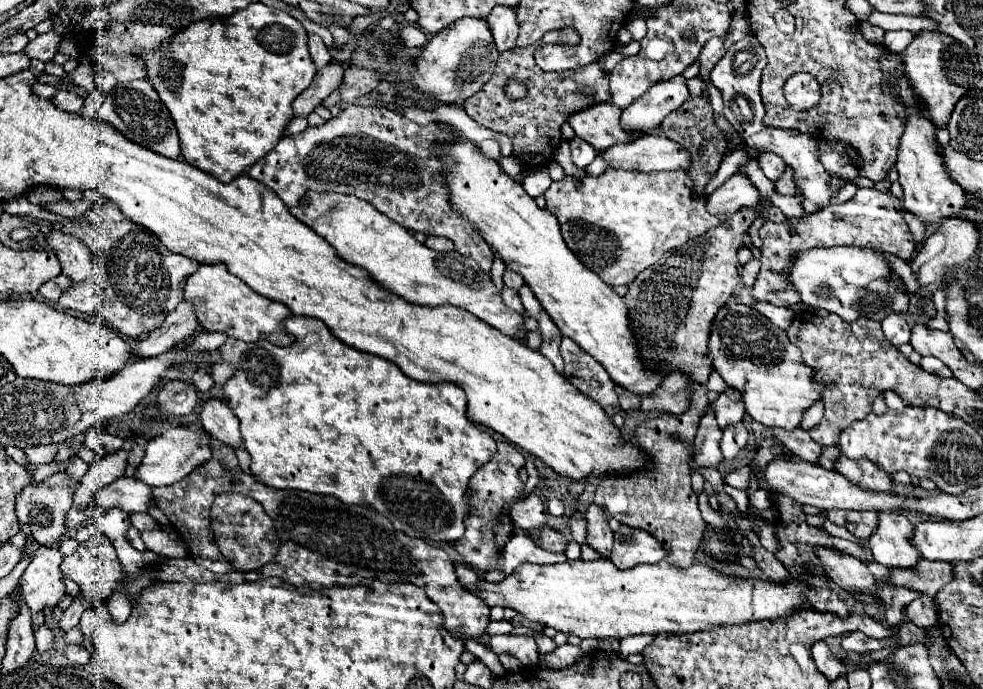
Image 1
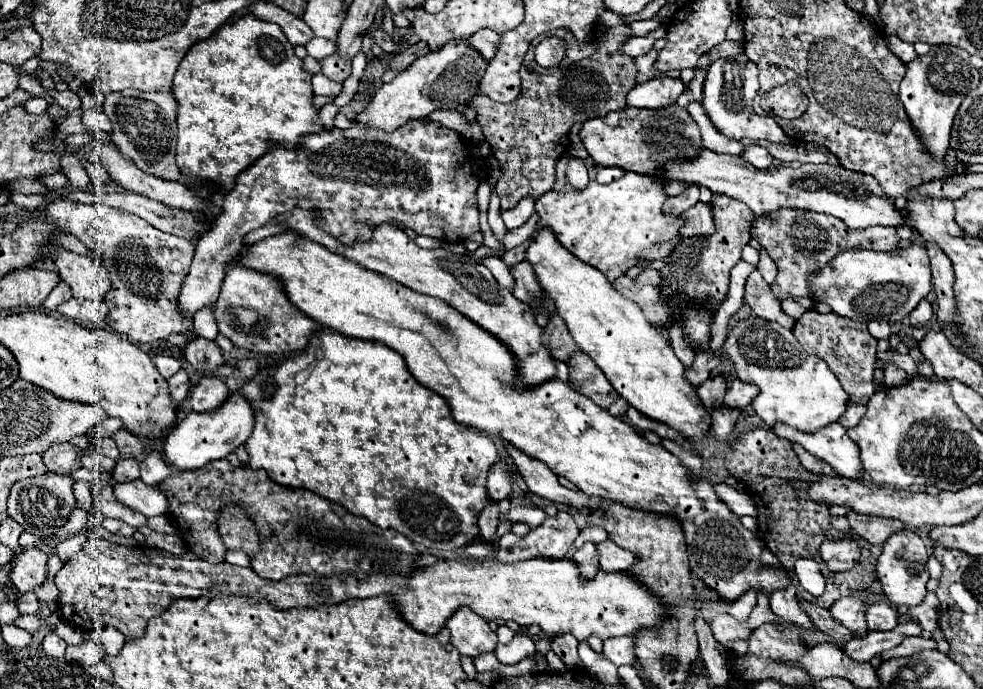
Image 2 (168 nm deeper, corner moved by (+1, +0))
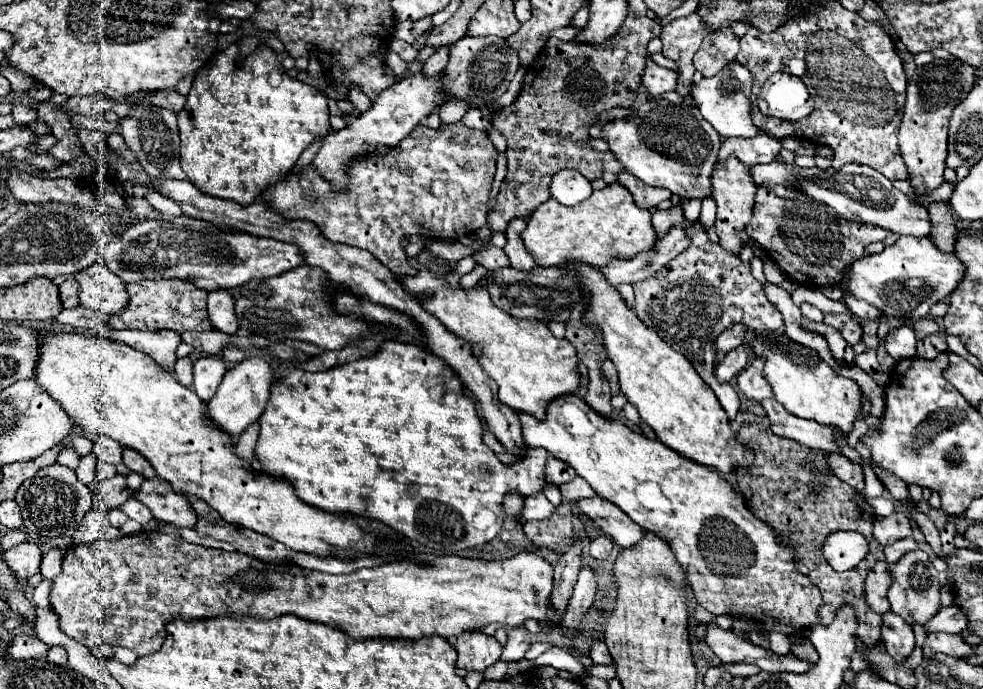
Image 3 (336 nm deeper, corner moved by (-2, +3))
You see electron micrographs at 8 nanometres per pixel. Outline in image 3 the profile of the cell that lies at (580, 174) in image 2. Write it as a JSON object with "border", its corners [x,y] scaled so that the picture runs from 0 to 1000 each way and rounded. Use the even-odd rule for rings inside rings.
{"border":[[[572,245],[562,257],[562,286],[572,298],[588,298],[602,280],[600,263],[586,248]]]}

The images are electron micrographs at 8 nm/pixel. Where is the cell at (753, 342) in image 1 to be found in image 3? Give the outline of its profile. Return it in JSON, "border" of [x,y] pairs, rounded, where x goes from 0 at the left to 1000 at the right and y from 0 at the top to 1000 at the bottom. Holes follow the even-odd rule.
{"border":[[[777,480],[777,486],[769,486],[763,501],[767,518],[779,524],[779,553],[787,565],[787,579],[796,585],[802,599],[816,608],[828,608],[836,617],[850,617],[859,623],[859,628],[867,626],[877,585],[877,567],[867,550],[850,544],[830,509],[806,495],[800,483]]]}

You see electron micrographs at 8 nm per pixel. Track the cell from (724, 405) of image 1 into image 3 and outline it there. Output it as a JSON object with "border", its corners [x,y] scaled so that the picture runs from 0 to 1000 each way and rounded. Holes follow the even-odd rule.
{"border":[[[767,521],[767,524],[751,544],[751,565],[753,565],[761,579],[777,582],[777,579],[785,576],[785,562],[783,562],[781,553],[775,547],[775,533],[777,533],[777,524]]]}

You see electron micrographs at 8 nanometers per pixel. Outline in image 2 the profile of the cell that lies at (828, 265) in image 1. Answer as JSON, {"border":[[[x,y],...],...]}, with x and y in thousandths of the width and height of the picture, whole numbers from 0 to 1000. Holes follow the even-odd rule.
{"border":[[[929,348],[923,360],[908,366],[860,363],[835,395],[825,398],[823,409],[827,415],[825,433],[843,441],[854,459],[862,459],[872,467],[896,462],[910,470],[921,464],[947,424],[947,389],[941,354]]]}

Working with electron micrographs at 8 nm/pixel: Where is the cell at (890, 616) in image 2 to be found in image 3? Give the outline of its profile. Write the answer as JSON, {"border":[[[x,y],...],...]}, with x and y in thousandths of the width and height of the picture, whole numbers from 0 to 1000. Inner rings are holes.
{"border":[[[903,887],[897,893],[897,930],[901,945],[916,962],[920,954],[924,954],[928,948],[928,942],[932,939],[932,927],[928,919],[928,910],[918,898],[911,896],[911,890]]]}

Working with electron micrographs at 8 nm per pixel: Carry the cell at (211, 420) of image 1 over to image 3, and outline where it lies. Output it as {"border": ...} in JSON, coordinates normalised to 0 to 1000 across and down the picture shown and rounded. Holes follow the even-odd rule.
{"border":[[[203,518],[197,527],[197,567],[208,585],[218,576],[228,541],[230,527],[222,518]]]}

